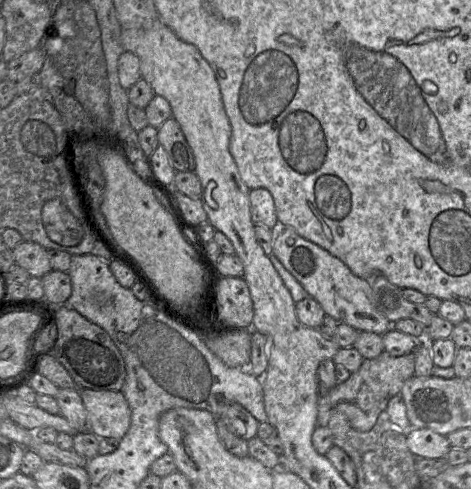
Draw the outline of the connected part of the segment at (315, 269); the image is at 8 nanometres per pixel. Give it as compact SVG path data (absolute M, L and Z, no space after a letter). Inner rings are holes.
M279 226L275 231L272 253L322 306L326 315L338 323L347 324L360 332L374 332L380 335L392 327L393 324L374 306L370 280L353 274L339 258L303 238L291 226Z

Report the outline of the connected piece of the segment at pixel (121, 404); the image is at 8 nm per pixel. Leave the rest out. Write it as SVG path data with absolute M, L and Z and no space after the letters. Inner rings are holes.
M78 389L88 415L88 430L99 438L122 439L130 428L131 410L121 391Z

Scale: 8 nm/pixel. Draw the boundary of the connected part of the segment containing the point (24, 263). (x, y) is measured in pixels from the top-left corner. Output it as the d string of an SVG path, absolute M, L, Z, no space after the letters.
M23 240L12 249L14 261L31 277L42 278L52 270L48 250L38 243Z

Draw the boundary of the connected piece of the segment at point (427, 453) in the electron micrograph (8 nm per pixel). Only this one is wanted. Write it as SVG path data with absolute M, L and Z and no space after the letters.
M428 428L408 429L406 442L416 458L443 458L451 448L446 436Z

